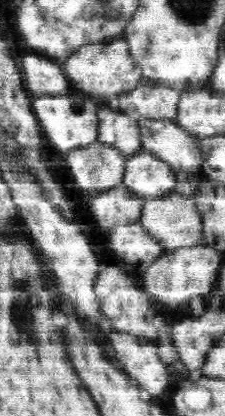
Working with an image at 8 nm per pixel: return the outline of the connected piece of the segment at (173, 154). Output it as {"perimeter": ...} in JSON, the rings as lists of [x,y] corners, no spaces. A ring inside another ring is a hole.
{"perimeter":[[[140,118],[138,120],[141,132],[141,150],[146,150],[167,162],[176,170],[199,170],[203,162],[201,155],[201,142],[199,137],[192,136],[187,130],[178,126],[175,121],[167,118],[158,118],[156,120],[149,118]]]}

